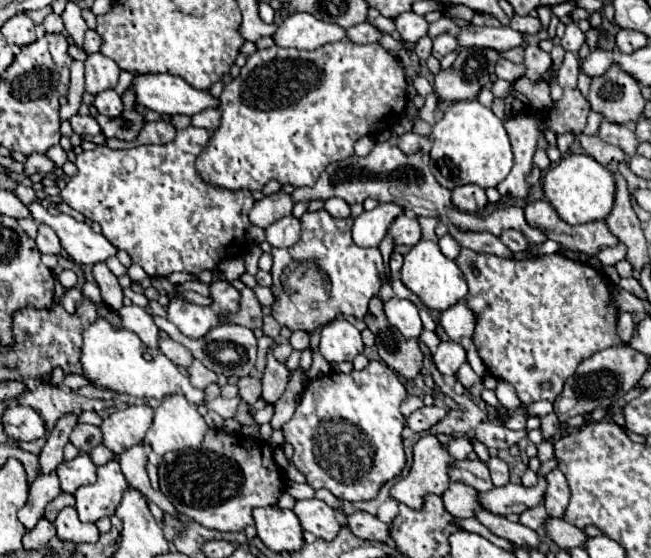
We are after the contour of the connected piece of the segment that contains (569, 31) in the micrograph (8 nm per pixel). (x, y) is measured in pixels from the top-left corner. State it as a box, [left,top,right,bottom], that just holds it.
[562,22,586,54]

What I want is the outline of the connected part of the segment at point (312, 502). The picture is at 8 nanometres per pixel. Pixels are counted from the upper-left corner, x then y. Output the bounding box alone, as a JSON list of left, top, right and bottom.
[294,498,340,540]

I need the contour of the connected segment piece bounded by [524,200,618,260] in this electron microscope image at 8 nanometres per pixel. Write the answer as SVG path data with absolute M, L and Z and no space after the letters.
M538 200L538 202L530 202L526 208L526 220L528 224L534 224L536 228L540 228L550 240L558 242L560 244L560 252L562 256L570 258L570 260L578 260L578 254L584 254L584 256L596 256L602 248L614 248L618 246L618 238L610 232L608 224L604 220L596 220L596 222L586 222L586 224L576 224L576 226L570 226L568 222L564 222L558 212L552 208L550 202L546 200Z

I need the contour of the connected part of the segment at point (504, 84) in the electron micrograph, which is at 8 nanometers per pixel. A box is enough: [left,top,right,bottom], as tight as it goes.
[491,79,513,99]

